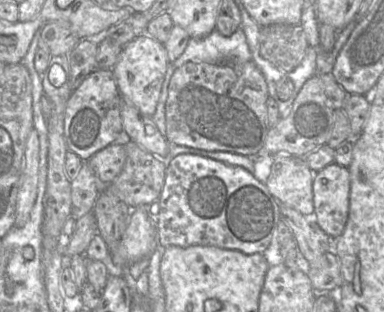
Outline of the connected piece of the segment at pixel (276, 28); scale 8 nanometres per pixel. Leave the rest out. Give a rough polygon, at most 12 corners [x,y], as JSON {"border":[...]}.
{"border":[[301,24],[260,28],[259,50],[291,71],[309,47]]}

